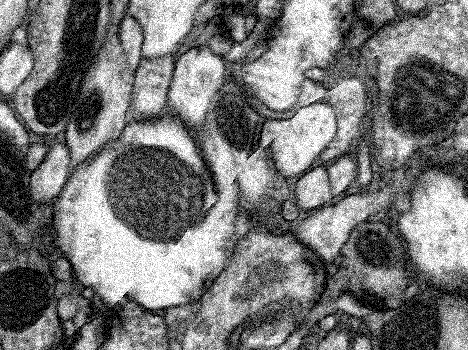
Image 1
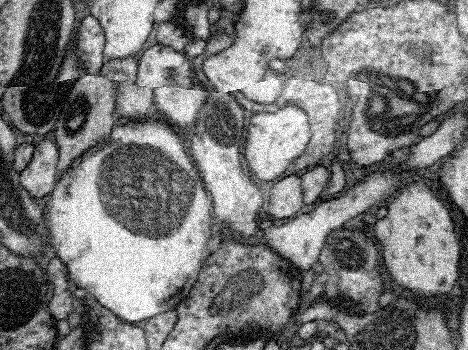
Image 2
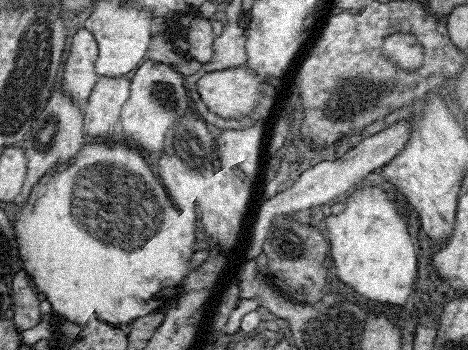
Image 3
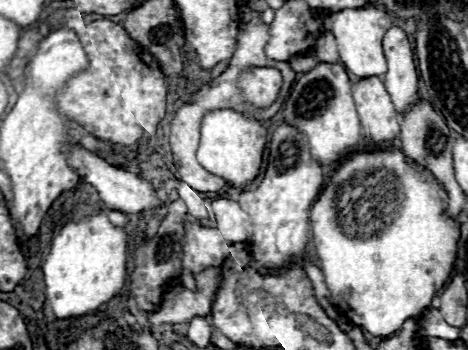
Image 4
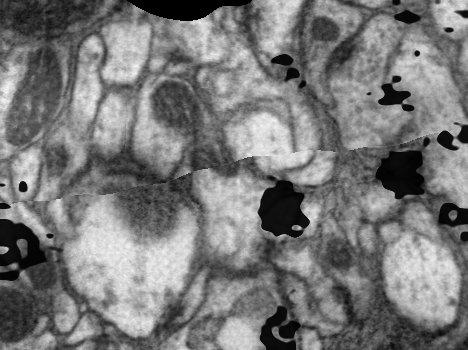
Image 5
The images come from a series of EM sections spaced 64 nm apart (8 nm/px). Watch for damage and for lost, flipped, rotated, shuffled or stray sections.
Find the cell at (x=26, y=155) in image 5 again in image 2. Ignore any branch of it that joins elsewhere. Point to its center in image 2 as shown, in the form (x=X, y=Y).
(x=37, y=180)

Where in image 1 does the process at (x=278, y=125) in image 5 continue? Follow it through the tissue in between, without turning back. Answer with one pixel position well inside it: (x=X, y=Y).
(x=300, y=133)

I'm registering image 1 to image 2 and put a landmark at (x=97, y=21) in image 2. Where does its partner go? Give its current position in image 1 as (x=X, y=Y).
(x=135, y=23)

